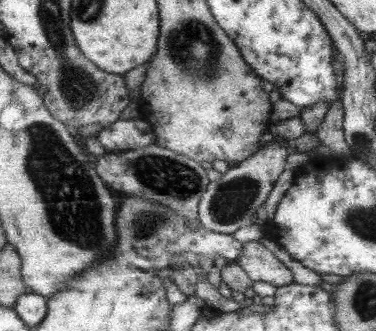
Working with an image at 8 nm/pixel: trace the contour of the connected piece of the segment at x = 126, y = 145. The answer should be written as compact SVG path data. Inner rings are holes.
M143 118L118 119L96 134L107 152L122 152L156 145L156 136Z

